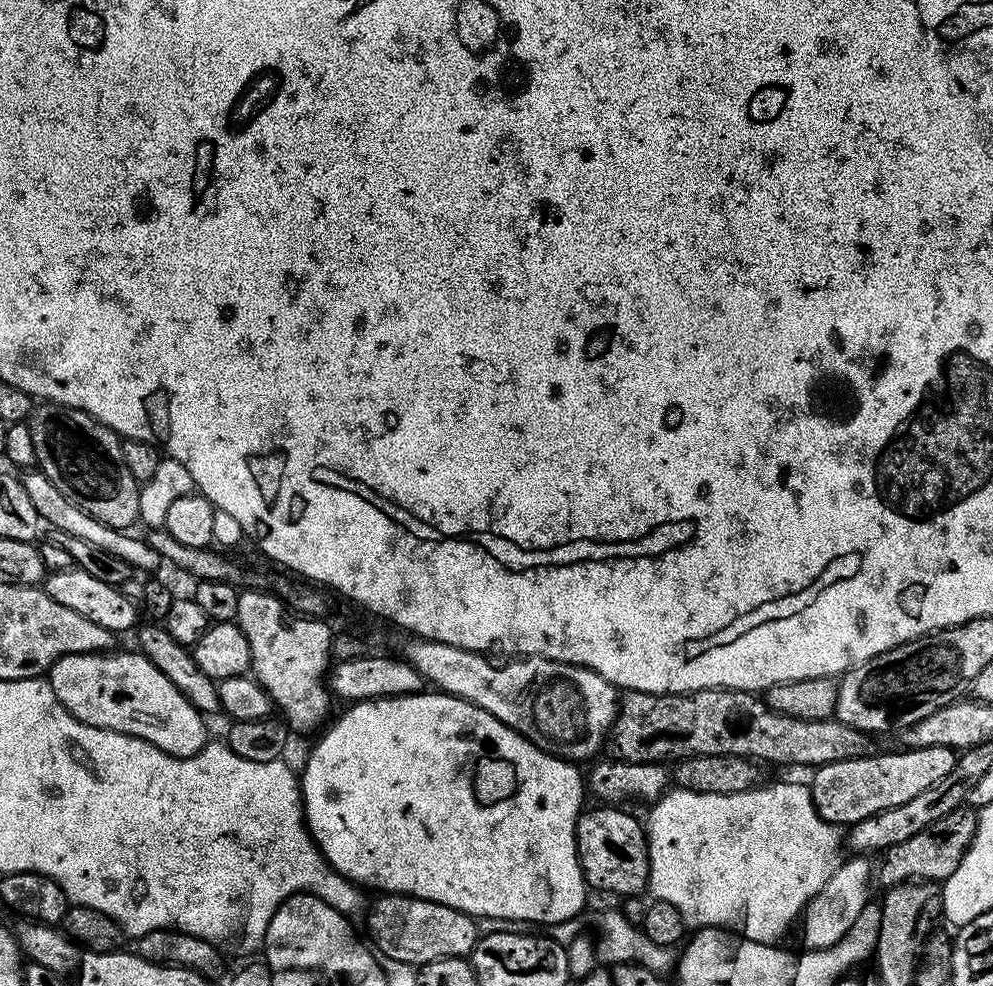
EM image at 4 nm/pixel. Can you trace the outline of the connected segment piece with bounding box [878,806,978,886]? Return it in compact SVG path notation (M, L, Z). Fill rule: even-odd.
M961 806L955 808L950 814L938 818L938 822L918 830L918 834L914 834L914 838L906 838L906 842L898 842L898 846L887 849L882 856L884 861L878 864L879 883L881 880L884 886L891 886L907 884L910 880L934 880L937 882L947 880L950 874L954 874L954 870L958 870L966 850L976 837L977 819L975 811Z

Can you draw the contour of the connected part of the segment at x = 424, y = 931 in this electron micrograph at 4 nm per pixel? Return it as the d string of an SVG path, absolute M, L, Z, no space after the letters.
M384 894L379 899L368 909L366 936L386 957L413 966L423 966L442 958L471 957L478 931L477 921L468 913L417 896Z

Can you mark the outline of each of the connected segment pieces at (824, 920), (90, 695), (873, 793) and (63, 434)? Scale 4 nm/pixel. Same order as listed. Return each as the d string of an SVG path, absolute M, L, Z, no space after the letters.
M854 854L841 861L826 885L807 904L802 913L802 940L807 951L829 948L837 944L854 926L859 914L867 911L870 886L874 884L874 864L867 855Z
M139 651L70 654L52 664L46 679L51 684L58 702L66 706L74 718L83 724L121 732L142 738L171 756L193 756L209 743L205 717L186 697Z
M946 746L909 748L900 752L884 752L881 756L865 754L854 760L835 760L815 769L810 779L812 802L821 816L837 826L851 826L910 798L922 794L934 782L942 782L950 770L954 770L957 753Z
M51 402L33 407L26 423L39 471L44 472L70 502L111 528L128 530L132 523L139 521L140 484L134 474L126 470L121 437L111 428L77 408Z

